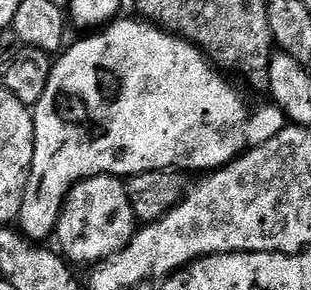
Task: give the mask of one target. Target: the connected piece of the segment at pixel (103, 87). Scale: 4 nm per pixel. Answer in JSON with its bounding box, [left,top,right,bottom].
[18,20,286,243]

